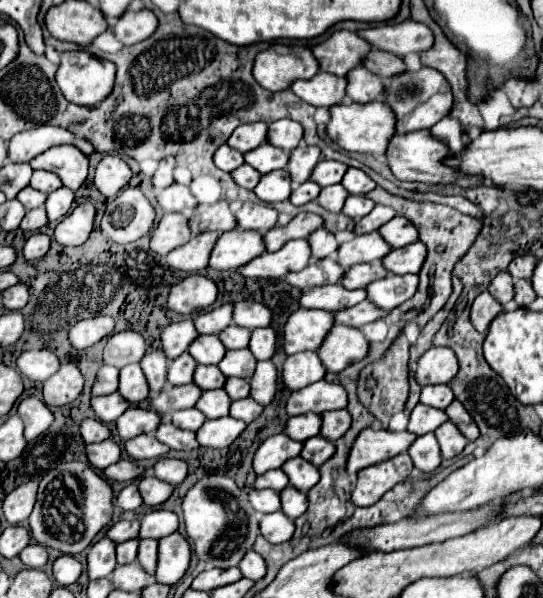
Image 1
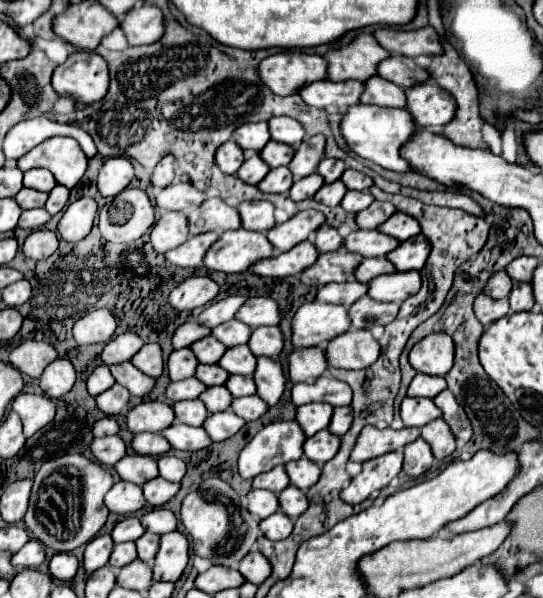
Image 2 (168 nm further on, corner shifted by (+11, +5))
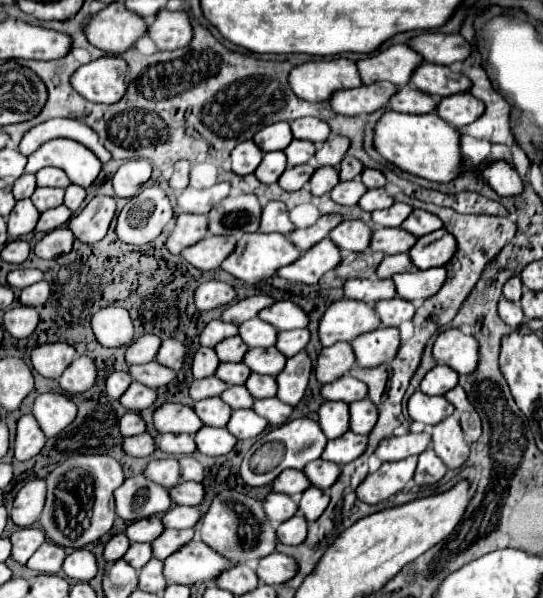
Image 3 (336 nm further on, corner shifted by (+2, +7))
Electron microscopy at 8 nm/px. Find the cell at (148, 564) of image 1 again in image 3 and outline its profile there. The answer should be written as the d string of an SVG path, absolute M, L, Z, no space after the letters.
M166 529L154 543L152 543L152 551L154 557L164 561L166 557L170 557L172 553L176 553L180 547L184 547L186 543L190 543L194 537L194 529L186 529L186 531L174 531L174 529Z

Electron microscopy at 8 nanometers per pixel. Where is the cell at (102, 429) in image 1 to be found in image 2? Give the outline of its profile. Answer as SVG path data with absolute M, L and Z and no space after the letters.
M103 417L103 419L95 421L93 427L91 427L93 437L107 437L107 435L115 435L117 431L119 431L119 425L117 425L117 421L113 421L111 417Z

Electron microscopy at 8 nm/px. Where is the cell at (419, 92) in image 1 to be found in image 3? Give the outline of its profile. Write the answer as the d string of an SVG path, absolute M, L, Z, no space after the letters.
M458 93L458 95L450 95L446 99L440 99L440 103L436 107L436 113L458 129L480 119L480 115L484 115L484 111L486 111L484 101L476 99L470 93Z

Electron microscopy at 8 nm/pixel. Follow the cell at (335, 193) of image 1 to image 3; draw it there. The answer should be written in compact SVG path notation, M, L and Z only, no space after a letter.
M354 179L354 181L344 181L344 183L338 183L332 191L330 191L330 197L334 199L334 203L340 203L340 205L358 205L362 193L366 193L366 185L362 183L362 179Z

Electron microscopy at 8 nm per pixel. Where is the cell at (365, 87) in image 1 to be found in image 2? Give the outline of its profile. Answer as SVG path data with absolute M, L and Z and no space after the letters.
M373 75L365 81L365 91L361 93L361 103L381 105L381 107L405 107L405 93L391 81Z

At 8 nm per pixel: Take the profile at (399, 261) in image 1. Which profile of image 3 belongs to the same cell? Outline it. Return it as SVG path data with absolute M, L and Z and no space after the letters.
M438 229L434 233L428 233L416 241L416 245L410 249L410 259L418 269L430 269L430 267L442 267L446 265L456 253L456 239L446 229Z

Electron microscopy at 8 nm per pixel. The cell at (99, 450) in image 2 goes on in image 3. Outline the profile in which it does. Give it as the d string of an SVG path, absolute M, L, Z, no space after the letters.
M142 433L142 435L134 435L134 437L126 437L124 439L124 451L128 455L134 455L134 457L148 457L154 453L156 449L156 443L152 439L150 433Z

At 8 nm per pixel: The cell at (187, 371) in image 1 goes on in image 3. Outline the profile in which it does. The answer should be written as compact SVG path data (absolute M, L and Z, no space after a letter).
M200 347L198 353L194 355L194 361L192 361L194 379L204 379L204 377L214 375L218 365L220 365L220 359L218 359L216 351L210 347Z

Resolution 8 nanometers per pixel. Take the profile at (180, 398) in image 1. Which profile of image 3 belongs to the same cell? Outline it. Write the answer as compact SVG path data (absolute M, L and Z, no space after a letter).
M212 375L212 377L206 377L206 379L192 381L190 397L194 401L200 401L200 399L208 399L208 397L218 397L226 389L228 389L228 385L224 381L220 381L216 375Z

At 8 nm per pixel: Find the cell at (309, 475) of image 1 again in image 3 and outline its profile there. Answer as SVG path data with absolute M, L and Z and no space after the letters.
M316 459L314 463L308 463L304 467L304 473L308 475L308 479L316 485L316 487L322 487L322 489L328 489L332 487L340 473L342 473L342 467L340 465L334 465L330 461L324 461L324 459Z

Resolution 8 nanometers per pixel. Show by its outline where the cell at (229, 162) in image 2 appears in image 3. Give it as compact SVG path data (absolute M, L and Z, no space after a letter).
M252 141L238 143L238 147L234 147L232 151L232 171L238 175L254 173L260 161L262 161L262 151Z

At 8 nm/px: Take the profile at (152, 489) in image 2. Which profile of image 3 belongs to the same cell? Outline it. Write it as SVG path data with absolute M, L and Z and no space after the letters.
M194 481L180 483L170 493L172 493L172 499L174 499L176 505L198 507L204 501L204 485L202 483L194 483Z

